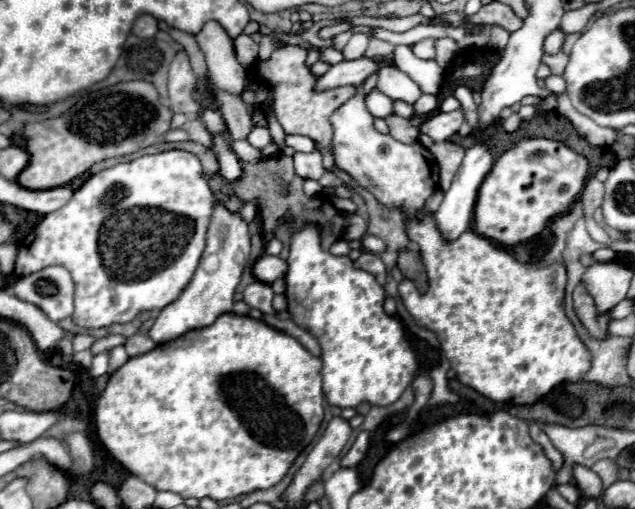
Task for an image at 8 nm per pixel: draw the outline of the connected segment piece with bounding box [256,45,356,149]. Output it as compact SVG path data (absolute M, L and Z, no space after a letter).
M286 45L282 49L276 47L272 57L260 63L256 71L258 71L260 81L270 83L270 87L274 89L274 113L280 125L284 127L284 133L306 135L320 147L330 149L330 143L332 143L330 115L356 93L356 87L338 87L338 89L316 93L314 91L316 77L310 73L310 67L306 65L306 55L308 51L302 47L294 47L294 45Z

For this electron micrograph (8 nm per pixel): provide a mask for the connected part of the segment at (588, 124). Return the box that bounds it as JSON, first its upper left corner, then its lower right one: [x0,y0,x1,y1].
[558,101,618,147]

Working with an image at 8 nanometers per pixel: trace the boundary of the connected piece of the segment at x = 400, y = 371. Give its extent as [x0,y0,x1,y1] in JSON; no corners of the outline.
[286,223,418,409]

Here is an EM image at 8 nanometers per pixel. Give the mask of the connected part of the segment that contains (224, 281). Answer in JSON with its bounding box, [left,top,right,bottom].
[148,201,250,345]

